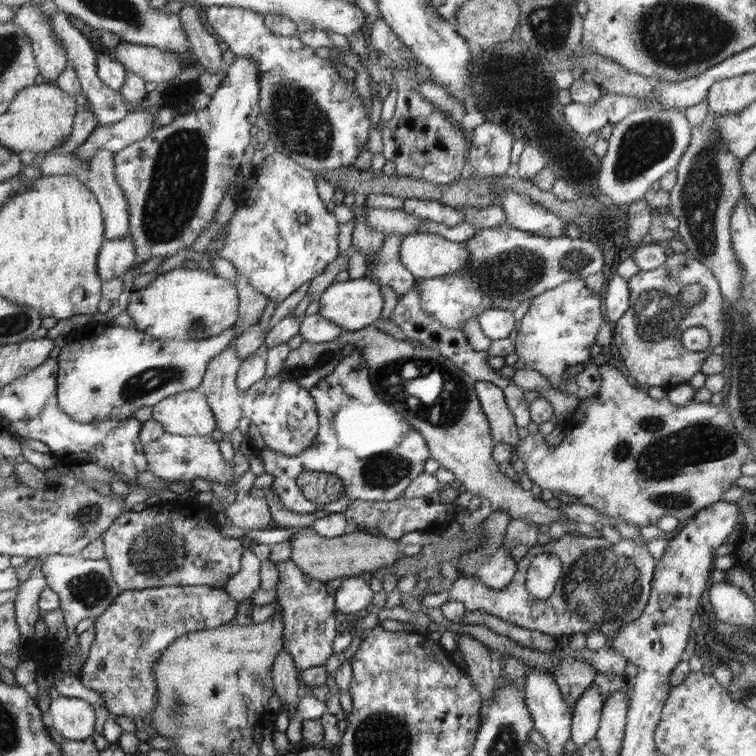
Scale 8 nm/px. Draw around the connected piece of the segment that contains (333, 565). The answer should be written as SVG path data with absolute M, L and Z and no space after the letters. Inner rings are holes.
M311 527L293 530L290 538L292 546L292 562L309 577L327 583L334 578L350 578L351 576L369 576L378 568L391 566L400 558L400 548L393 539L381 534L358 531L344 534L336 538L325 538L318 535Z

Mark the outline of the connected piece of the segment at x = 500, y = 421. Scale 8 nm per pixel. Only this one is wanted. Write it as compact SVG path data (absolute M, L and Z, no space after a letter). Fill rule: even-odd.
M477 381L475 392L479 398L483 414L490 423L490 432L494 444L507 444L512 449L514 459L517 458L517 444L521 442L519 427L513 417L513 412L504 400L502 389L490 381Z

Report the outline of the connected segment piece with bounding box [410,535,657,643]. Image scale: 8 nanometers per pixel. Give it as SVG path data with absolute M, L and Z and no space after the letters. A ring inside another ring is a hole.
M562 536L548 544L536 544L530 547L525 556L517 563L513 582L500 591L494 590L476 577L460 575L454 582L442 581L443 592L434 592L430 578L422 577L410 593L426 608L441 608L450 600L464 604L469 611L484 610L531 631L549 634L555 640L583 632L588 635L599 630L606 635L608 642L621 632L626 624L641 618L652 595L653 574L657 559L648 551L647 544L636 540L624 540L612 544L604 537L588 538L580 536ZM541 554L557 556L564 571L558 579L556 591L548 598L535 598L525 584L530 563Z

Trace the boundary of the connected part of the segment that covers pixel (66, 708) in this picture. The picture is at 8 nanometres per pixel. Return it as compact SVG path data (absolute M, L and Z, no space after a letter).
M78 697L52 698L49 706L53 726L63 739L84 741L96 732L97 713L90 701Z

